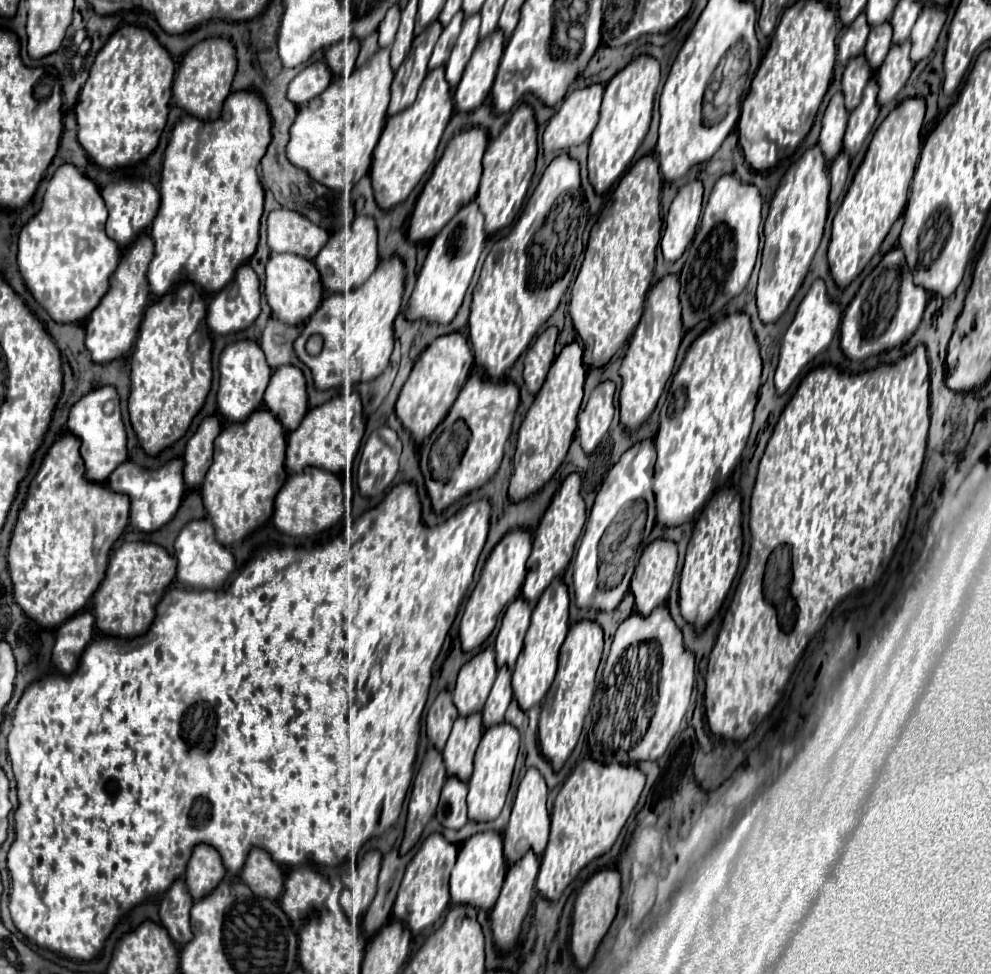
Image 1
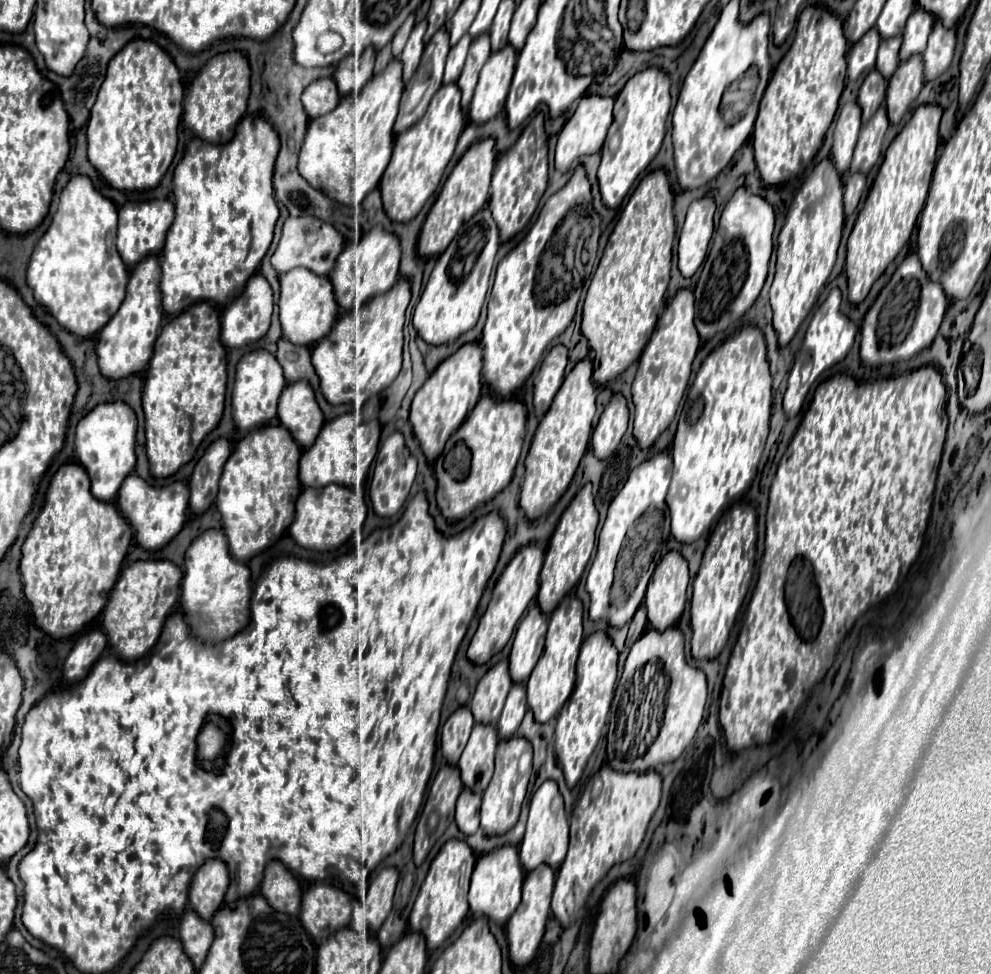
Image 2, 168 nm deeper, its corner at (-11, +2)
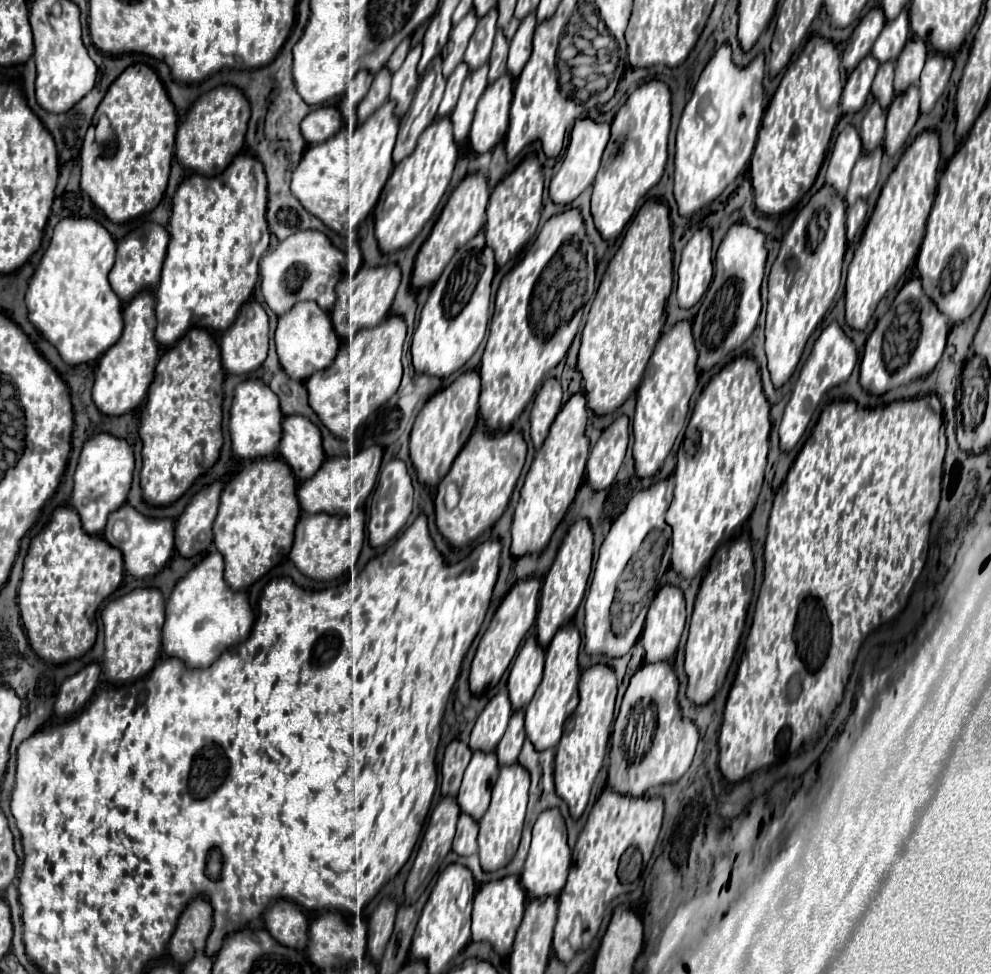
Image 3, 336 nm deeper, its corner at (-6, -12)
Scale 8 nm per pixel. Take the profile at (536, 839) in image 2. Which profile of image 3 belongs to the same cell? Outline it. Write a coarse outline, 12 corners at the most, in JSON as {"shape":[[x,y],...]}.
{"shape":[[558,808],[542,812],[520,882],[528,896],[558,896],[572,852]]}

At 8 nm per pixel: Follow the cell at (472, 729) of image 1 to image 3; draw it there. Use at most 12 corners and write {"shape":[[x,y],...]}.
{"shape":[[474,752],[456,800],[476,822],[490,806],[498,760]]}

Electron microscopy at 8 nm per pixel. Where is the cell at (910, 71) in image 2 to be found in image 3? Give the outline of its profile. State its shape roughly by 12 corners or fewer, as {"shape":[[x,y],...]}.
{"shape":[[916,86],[890,104],[884,152],[890,158],[906,144],[920,116]]}

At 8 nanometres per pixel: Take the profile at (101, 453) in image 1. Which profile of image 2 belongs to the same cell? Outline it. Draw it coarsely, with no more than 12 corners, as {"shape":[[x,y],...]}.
{"shape":[[123,400],[77,424],[75,458],[111,502],[135,468],[137,418]]}

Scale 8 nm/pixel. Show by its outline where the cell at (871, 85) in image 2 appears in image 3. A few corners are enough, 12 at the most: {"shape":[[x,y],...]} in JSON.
{"shape":[[874,102],[860,138],[866,152],[882,146],[886,112]]}

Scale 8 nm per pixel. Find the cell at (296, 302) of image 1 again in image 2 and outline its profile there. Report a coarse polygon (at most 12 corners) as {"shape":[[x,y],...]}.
{"shape":[[279,276],[283,336],[303,346],[339,312],[329,278]]}

